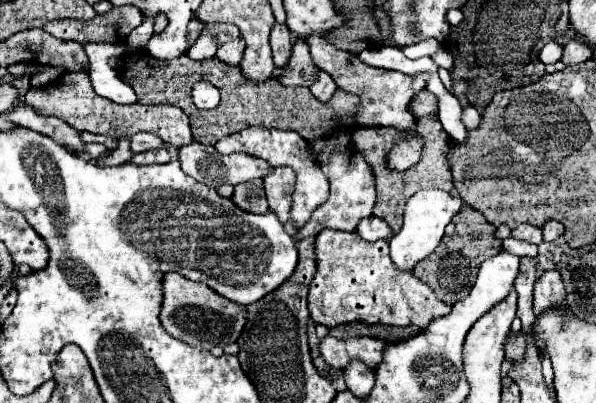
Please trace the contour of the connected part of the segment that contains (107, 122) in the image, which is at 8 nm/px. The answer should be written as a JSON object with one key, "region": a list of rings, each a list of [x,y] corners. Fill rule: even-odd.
{"region":[[[64,73],[54,83],[48,83],[38,89],[30,89],[24,97],[24,103],[28,107],[32,107],[36,113],[52,115],[52,117],[66,121],[76,131],[90,131],[90,133],[112,137],[112,139],[120,139],[126,135],[130,137],[134,133],[146,131],[146,133],[158,135],[164,143],[168,143],[176,149],[180,149],[182,145],[188,145],[192,141],[190,123],[182,109],[178,109],[174,105],[142,105],[142,103],[118,105],[118,103],[112,103],[94,93],[88,73]]]}

